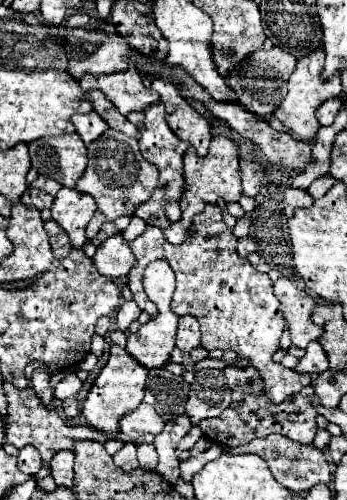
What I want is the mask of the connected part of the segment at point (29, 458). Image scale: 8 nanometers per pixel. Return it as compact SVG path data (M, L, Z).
M26 445L24 449L20 449L20 455L18 455L18 469L22 473L28 473L28 475L36 475L42 467L42 459L40 459L40 453L38 449L34 449L32 445Z

